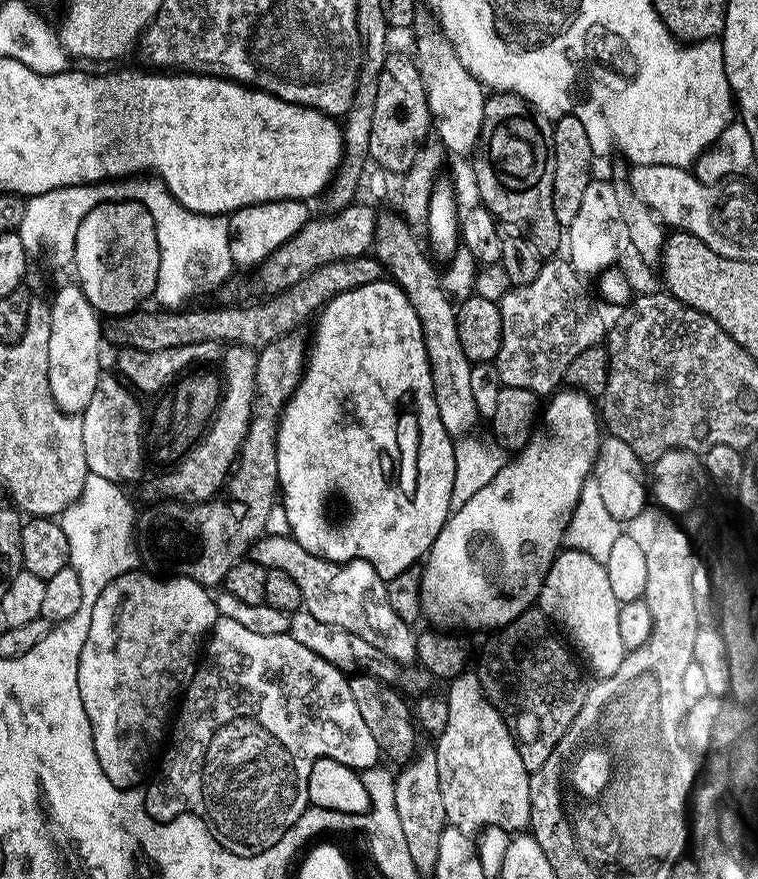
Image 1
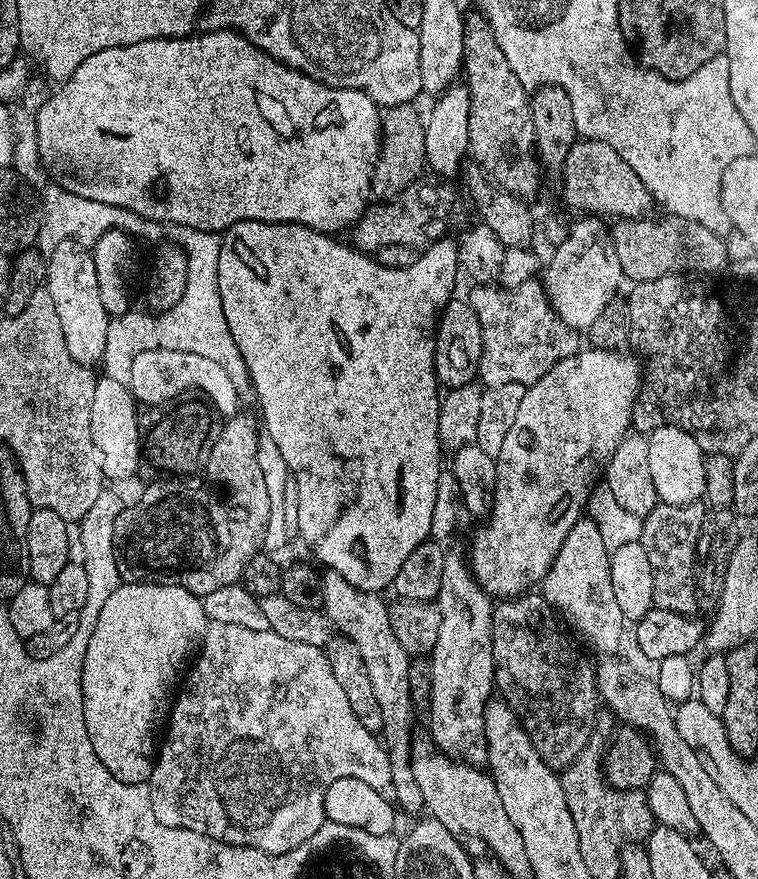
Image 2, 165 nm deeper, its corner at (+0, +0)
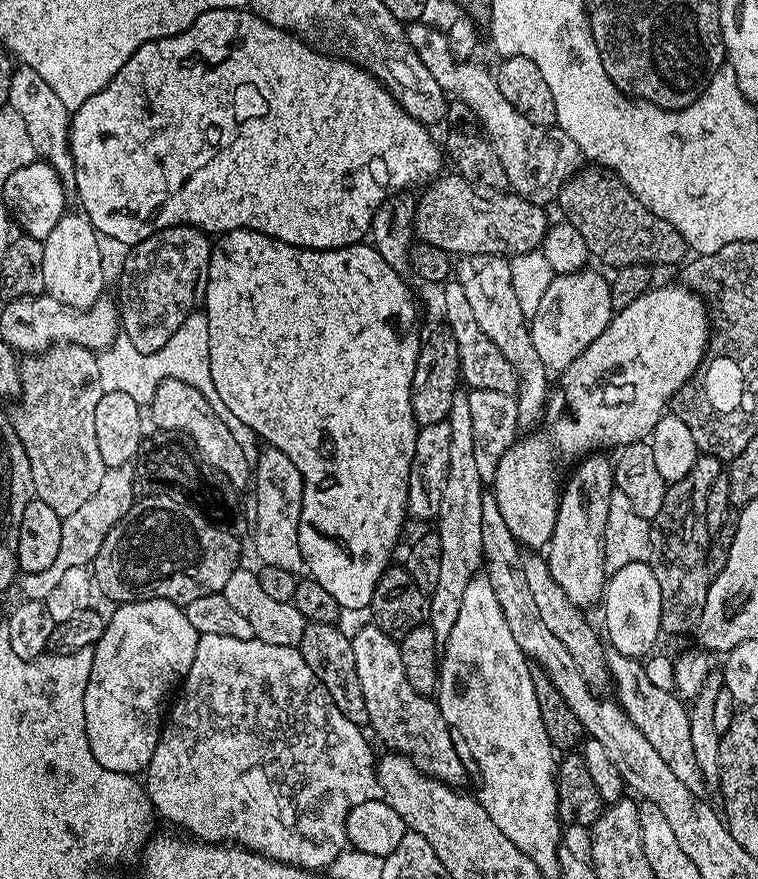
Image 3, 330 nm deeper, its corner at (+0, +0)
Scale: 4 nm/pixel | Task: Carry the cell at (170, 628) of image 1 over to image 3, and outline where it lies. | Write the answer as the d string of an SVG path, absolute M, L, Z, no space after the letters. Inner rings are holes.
M133 598L127 602L121 603L117 608L120 609L118 609L112 617L110 615L107 617L102 638L98 638L98 642L90 652L88 681L86 682L86 694L84 695L84 709L86 710L86 738L88 739L90 750L94 754L94 758L106 770L127 772L129 774L140 774L147 769L150 758L154 758L154 746L158 746L158 738L160 737L160 729L162 727L160 703L167 698L168 691L172 688L172 683L174 683L174 688L174 685L178 680L178 674L183 673L186 666L194 662L194 650L198 650L198 642L200 641L201 635L194 630L194 626L190 626L190 618L186 618L184 608L179 604L170 602L169 600L163 600L162 598Z

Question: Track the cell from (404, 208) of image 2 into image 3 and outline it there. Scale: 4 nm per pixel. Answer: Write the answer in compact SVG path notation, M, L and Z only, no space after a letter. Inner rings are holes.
M457 174L441 175L423 189L420 201L415 201L414 236L417 241L424 241L430 246L441 247L451 253L473 256L474 254L490 254L511 258L526 252L535 252L541 247L544 236L550 225L550 218L539 204L515 194L496 194L493 200L487 200L483 191L477 190L471 183Z

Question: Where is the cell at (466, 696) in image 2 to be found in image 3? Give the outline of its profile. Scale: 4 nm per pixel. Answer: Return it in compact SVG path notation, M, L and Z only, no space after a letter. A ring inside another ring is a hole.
M453 395L447 422L452 431L450 462L448 477L440 495L440 515L434 521L434 532L441 540L441 566L438 586L430 593L430 623L438 638L446 638L450 630L454 630L454 622L458 622L458 610L462 606L462 594L466 594L466 586L471 582L472 577L477 575L479 568L476 567L481 567L482 498L486 495L486 485L478 478L478 462L474 459L474 422L470 418L470 402L467 395Z

